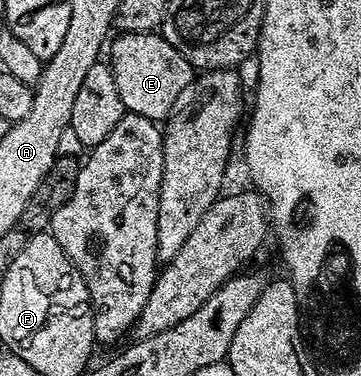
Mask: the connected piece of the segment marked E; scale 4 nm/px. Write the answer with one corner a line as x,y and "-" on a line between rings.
159,33
118,34
112,40
113,59
111,66
119,97
126,112
142,115
154,121
168,120
171,112
178,106
183,89
187,89
195,78
195,68

